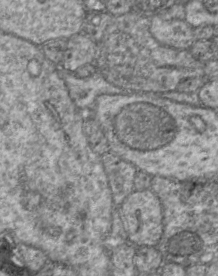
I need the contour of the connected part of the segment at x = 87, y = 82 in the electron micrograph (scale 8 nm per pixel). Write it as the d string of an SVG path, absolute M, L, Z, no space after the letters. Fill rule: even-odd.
M59 67L59 71L74 104L85 113L92 111L94 102L99 95L136 93L109 83L97 70L86 78L79 78L74 72L61 67Z

